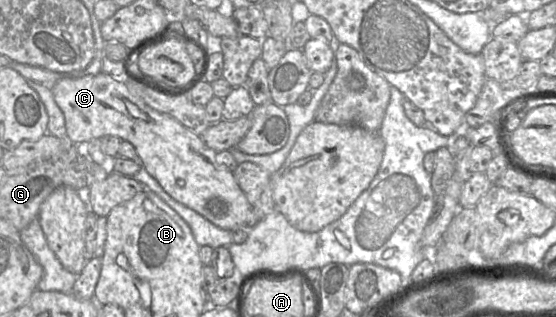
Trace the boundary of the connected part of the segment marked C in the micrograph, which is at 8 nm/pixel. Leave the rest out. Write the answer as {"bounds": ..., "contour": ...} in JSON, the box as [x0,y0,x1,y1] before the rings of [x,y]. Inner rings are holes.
{"bounds":[52,72,259,231],"contour":[[[100,72],[81,78],[63,78],[52,87],[54,100],[64,114],[66,137],[74,144],[86,144],[92,139],[113,135],[130,142],[137,151],[141,167],[157,180],[161,187],[174,200],[196,211],[221,229],[234,231],[251,228],[259,220],[239,187],[233,172],[216,161],[216,153],[209,148],[200,135],[197,135],[169,115],[162,114],[142,99],[135,96],[127,87],[125,78],[114,78]]]}

